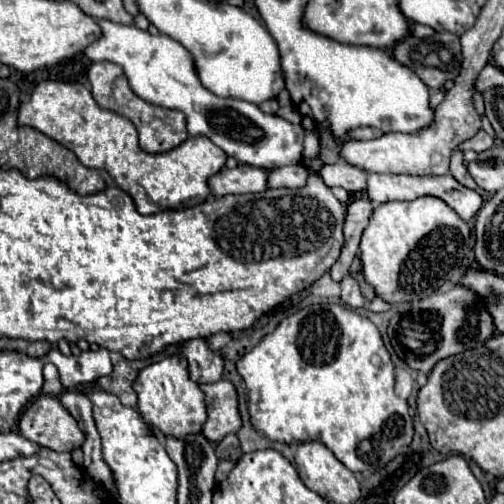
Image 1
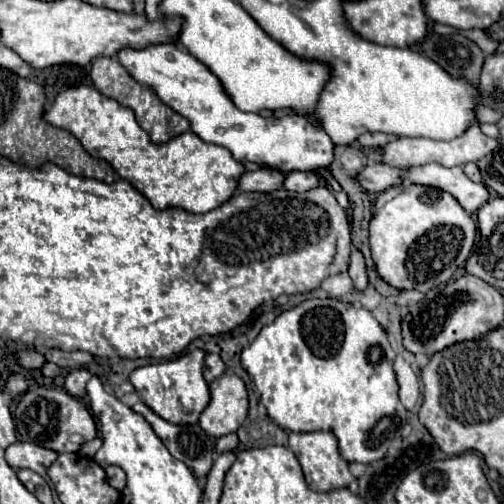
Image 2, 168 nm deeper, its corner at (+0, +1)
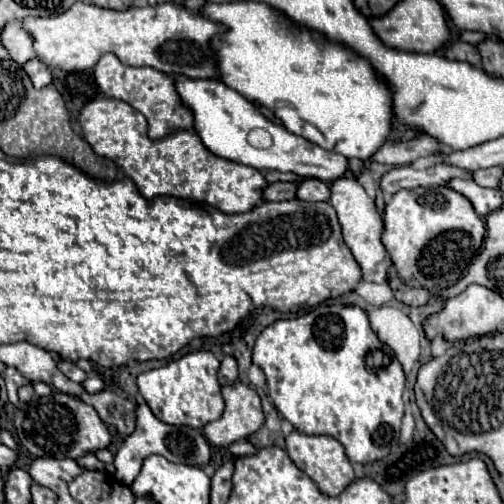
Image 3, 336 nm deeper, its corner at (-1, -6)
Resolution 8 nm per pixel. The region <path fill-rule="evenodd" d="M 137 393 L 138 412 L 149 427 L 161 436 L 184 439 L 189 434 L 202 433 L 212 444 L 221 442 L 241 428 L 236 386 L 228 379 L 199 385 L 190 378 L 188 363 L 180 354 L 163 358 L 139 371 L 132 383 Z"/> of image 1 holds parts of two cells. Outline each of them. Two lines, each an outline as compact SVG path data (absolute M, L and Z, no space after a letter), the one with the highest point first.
M169 356L161 362L149 364L139 371L132 390L139 397L137 410L141 418L161 436L184 439L189 434L202 433L203 423L207 420L205 396L200 385L190 378L184 356Z
M228 379L200 385L205 396L207 420L203 423L202 434L212 444L221 442L241 428L239 402L236 386Z

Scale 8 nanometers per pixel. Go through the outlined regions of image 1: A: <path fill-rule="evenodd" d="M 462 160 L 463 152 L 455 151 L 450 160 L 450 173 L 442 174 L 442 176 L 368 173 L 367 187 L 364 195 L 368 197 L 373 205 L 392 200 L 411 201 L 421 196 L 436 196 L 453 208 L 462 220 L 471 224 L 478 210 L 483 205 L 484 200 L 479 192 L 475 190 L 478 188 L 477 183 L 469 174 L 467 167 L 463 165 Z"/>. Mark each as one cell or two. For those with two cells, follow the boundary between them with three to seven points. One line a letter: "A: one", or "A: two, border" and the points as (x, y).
A: two, border (450, 172), (458, 181), (474, 189)

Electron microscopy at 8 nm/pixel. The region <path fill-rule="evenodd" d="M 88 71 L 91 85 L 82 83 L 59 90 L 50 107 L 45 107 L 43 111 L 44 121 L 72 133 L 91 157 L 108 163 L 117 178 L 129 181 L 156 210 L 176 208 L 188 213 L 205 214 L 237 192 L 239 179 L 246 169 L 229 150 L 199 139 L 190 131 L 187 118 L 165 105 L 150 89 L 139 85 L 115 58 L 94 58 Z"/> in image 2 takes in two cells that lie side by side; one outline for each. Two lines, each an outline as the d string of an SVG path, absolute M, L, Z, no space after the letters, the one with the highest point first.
M105 56L94 58L88 67L88 71L91 85L97 91L101 92L104 96L113 98L119 104L133 111L135 120L148 133L151 142L157 144L168 143L173 137L177 137L177 135L190 130L190 124L187 118L165 105L150 89L139 85L115 58Z
M82 83L59 90L42 116L47 123L72 133L91 157L108 163L117 178L129 181L156 210L176 208L188 213L208 213L237 192L239 179L246 170L225 147L205 143L190 130L168 143L151 142L131 109L102 95L92 85Z

